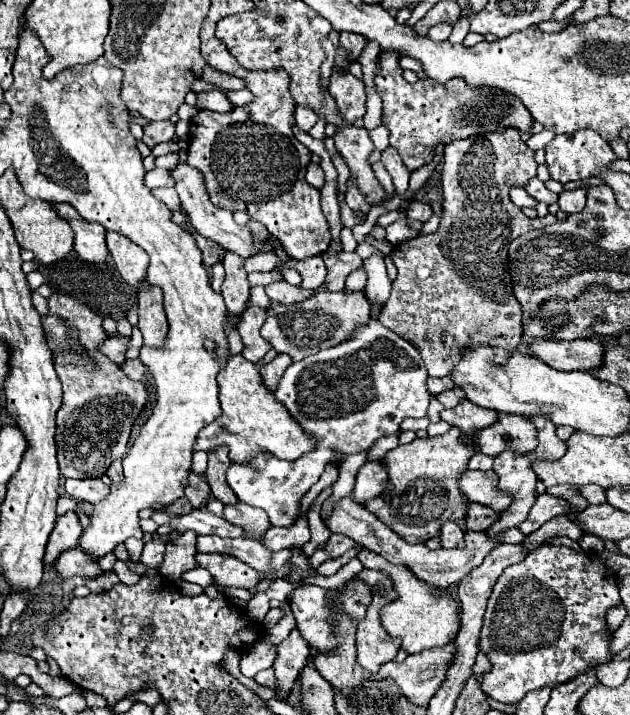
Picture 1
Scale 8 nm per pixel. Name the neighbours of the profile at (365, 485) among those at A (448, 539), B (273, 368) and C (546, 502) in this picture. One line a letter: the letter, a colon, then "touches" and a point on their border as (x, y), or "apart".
A: apart
B: apart
C: apart

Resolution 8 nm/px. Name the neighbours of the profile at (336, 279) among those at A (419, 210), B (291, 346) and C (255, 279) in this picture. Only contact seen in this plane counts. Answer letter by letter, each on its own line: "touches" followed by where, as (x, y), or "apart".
A: apart
B: touches (330, 291)
C: apart

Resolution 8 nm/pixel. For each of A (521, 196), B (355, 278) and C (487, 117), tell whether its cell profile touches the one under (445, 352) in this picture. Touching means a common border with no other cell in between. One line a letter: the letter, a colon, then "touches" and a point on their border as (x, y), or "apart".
A: touches (510, 197)
B: apart
C: touches (485, 132)

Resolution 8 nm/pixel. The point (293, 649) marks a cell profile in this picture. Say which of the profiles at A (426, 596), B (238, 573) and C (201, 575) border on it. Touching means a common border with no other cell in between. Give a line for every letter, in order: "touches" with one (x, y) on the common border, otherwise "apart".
A: apart
B: apart
C: apart

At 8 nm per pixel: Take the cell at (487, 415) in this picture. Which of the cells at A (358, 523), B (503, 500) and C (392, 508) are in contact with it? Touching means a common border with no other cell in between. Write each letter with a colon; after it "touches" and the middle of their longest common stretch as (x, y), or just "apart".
A: apart
B: apart
C: touches (464, 439)

